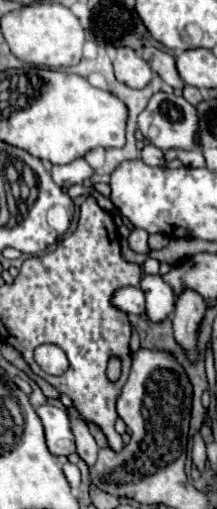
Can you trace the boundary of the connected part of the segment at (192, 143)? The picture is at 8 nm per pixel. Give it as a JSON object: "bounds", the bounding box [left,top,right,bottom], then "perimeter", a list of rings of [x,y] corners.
{"bounds":[138,93,200,151],"perimeter":[[[154,93],[148,107],[138,117],[138,129],[142,131],[142,135],[148,143],[156,145],[162,151],[200,149],[200,141],[196,141],[196,133],[200,133],[196,105],[192,105],[184,97],[176,97],[176,95],[168,95],[168,93]]]}

